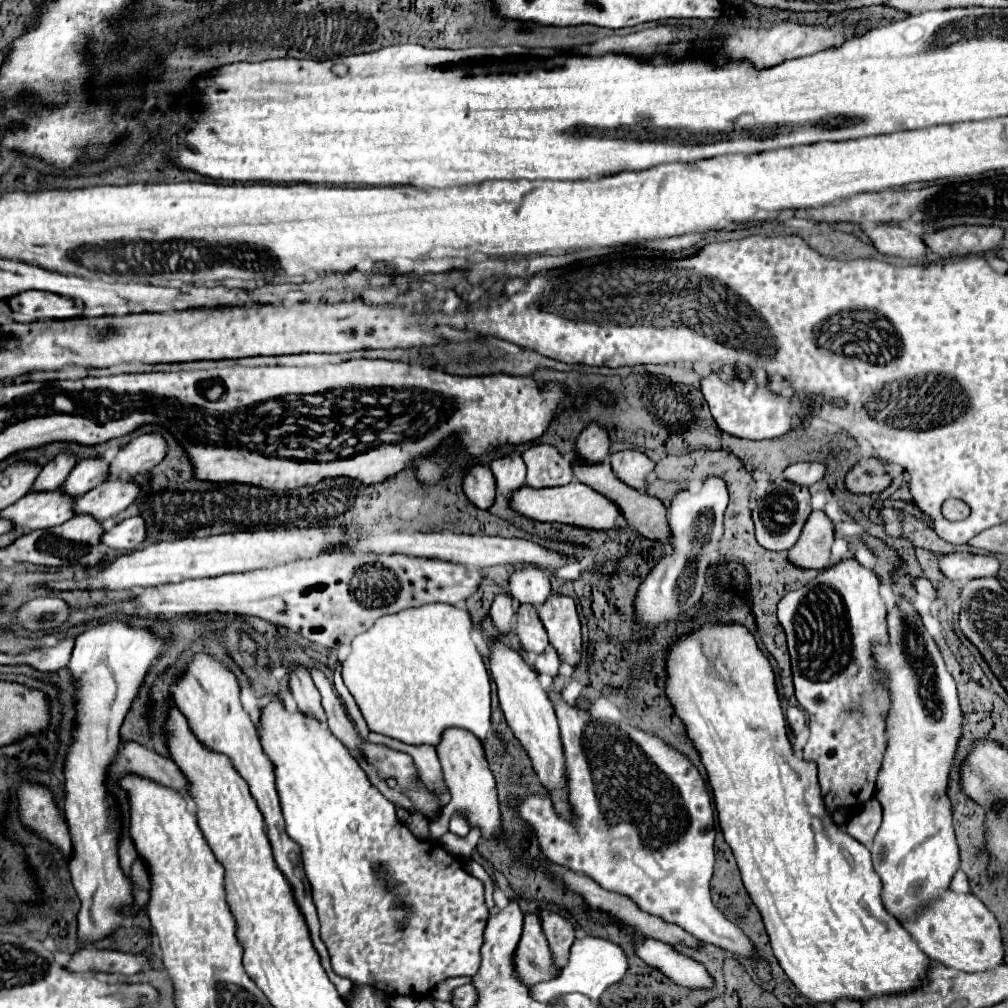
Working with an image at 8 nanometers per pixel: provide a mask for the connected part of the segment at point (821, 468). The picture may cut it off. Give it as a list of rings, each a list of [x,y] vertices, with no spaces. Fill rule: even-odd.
[[[797,462],[793,466],[789,466],[783,476],[795,484],[803,484],[803,486],[811,486],[815,482],[819,482],[825,476],[827,468],[821,462]]]

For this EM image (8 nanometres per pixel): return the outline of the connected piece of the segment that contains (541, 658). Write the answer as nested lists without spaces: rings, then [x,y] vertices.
[[[549,646],[543,654],[539,654],[537,656],[537,660],[535,660],[535,670],[539,672],[539,674],[549,674],[549,676],[555,676],[557,674],[557,668],[559,668],[559,656],[557,656],[557,652]]]

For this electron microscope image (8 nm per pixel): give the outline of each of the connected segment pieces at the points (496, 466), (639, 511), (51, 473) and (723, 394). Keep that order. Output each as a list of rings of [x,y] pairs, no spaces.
[[[519,452],[495,458],[491,462],[491,470],[497,480],[497,488],[501,488],[505,494],[511,494],[513,490],[525,486],[525,462]]]
[[[571,456],[571,468],[575,472],[575,478],[587,486],[591,486],[595,492],[603,494],[605,498],[609,498],[611,502],[615,502],[623,514],[623,518],[627,520],[627,524],[631,528],[635,528],[641,536],[645,538],[651,538],[651,540],[661,540],[663,544],[669,544],[669,524],[667,524],[667,510],[663,506],[663,502],[659,498],[653,498],[653,496],[647,496],[647,494],[641,494],[637,492],[635,488],[623,484],[611,470],[611,466],[607,462],[597,462],[597,464],[589,464],[589,462],[583,462],[579,460],[579,456]]]
[[[71,452],[57,454],[37,476],[31,490],[55,490],[63,484],[63,480],[69,476],[71,468],[75,466],[75,456]]]
[[[709,372],[705,378],[701,378],[701,392],[711,408],[711,414],[717,422],[717,426],[733,434],[737,438],[747,438],[747,436],[771,436],[779,438],[797,426],[797,416],[791,414],[791,398],[783,398],[779,394],[773,394],[769,390],[769,380],[759,384],[751,396],[745,396],[743,392],[745,380],[739,376],[733,376],[731,382],[721,380],[717,372]]]

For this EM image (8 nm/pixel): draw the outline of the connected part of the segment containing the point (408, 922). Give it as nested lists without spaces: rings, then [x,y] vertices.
[[[273,696],[273,700],[261,710],[261,744],[267,756],[271,758],[271,762],[275,764],[277,792],[281,798],[287,834],[301,848],[305,876],[311,884],[311,896],[313,896],[313,902],[317,906],[319,920],[321,920],[321,940],[325,942],[329,950],[333,972],[337,976],[349,978],[353,982],[353,988],[371,986],[389,996],[415,996],[415,990],[433,990],[439,982],[447,978],[475,976],[475,972],[479,972],[479,966],[481,966],[481,946],[483,946],[483,934],[485,934],[485,926],[489,918],[483,882],[471,876],[459,864],[459,860],[455,860],[441,844],[419,840],[403,822],[399,822],[393,804],[377,790],[377,786],[369,780],[369,776],[365,774],[361,764],[351,756],[351,752],[335,736],[331,736],[329,728],[321,726],[315,718],[287,712],[277,696]]]

